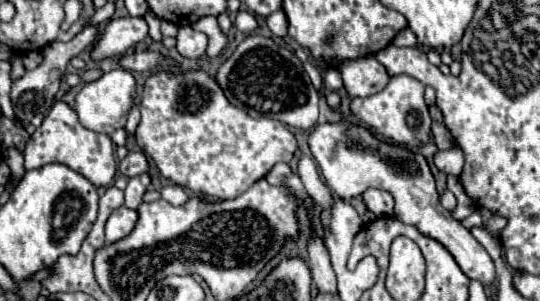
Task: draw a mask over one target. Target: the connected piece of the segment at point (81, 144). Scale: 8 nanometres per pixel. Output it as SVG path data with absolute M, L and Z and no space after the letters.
M57 101L51 107L49 115L43 119L41 127L37 127L35 133L27 139L23 157L25 157L25 163L23 163L25 169L39 169L47 163L63 163L63 165L71 167L73 171L81 173L83 177L87 177L95 187L111 185L115 179L115 173L117 173L115 151L113 151L113 143L111 143L109 135L95 133L95 131L89 131L83 125L79 125L75 109L71 105L67 105L65 101Z

